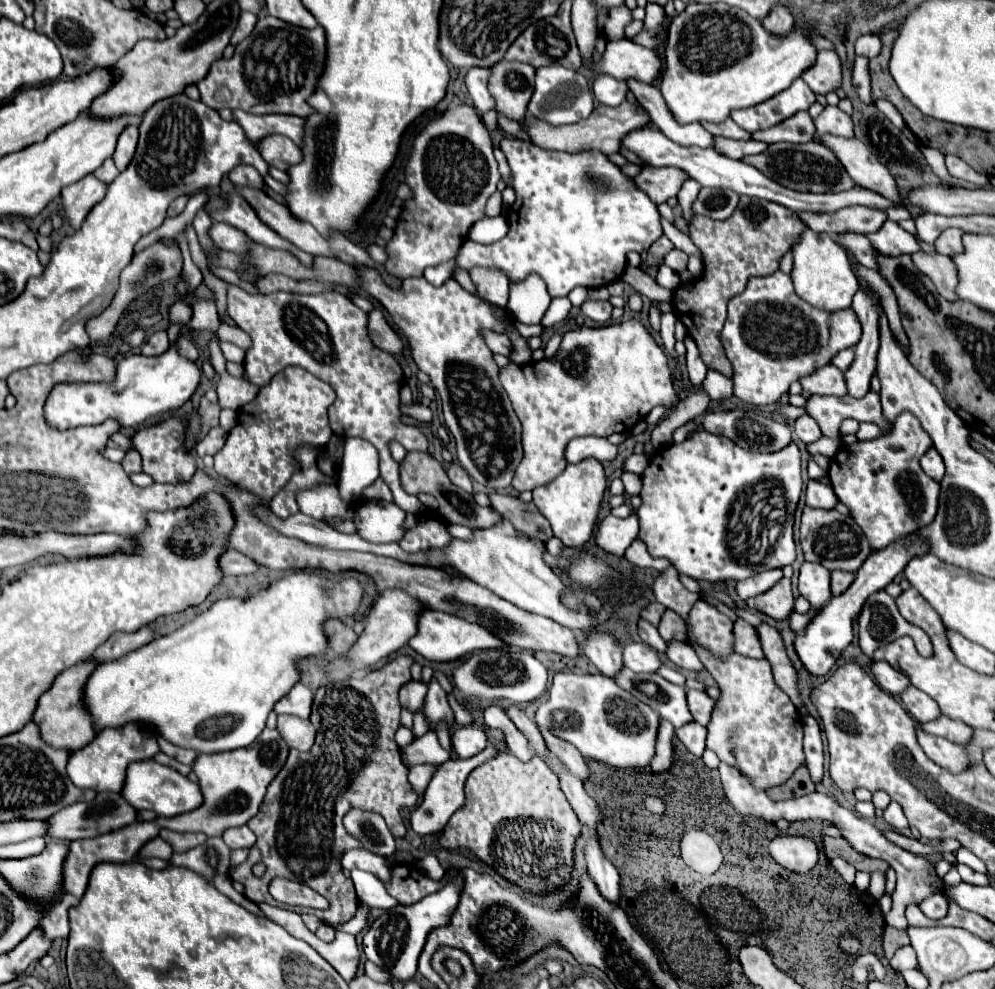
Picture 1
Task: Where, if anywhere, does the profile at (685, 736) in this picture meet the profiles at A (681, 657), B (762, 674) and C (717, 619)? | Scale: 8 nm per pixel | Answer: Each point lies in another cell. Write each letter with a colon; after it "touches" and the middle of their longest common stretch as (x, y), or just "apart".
A: apart
B: touches (706, 738)
C: apart

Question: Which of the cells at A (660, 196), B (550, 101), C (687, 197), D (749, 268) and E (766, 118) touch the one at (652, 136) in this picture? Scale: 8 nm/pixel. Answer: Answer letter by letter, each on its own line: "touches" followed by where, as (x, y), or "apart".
A: touches (668, 166)
B: apart
C: touches (695, 179)
D: touches (769, 201)
E: apart

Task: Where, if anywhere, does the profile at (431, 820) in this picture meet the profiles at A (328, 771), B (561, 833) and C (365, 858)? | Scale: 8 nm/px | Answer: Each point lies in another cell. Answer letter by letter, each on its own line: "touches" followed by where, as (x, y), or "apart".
A: touches (416, 805)
B: touches (463, 789)
C: apart

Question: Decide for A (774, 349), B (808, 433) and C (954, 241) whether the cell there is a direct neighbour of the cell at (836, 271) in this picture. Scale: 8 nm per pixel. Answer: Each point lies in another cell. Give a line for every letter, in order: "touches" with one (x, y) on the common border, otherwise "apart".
A: touches (810, 303)
B: apart
C: apart

